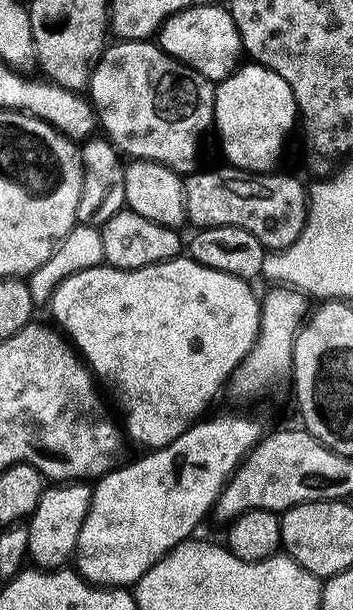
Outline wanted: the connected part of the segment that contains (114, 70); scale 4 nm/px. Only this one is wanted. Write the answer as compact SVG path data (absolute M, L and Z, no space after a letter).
M123 42L107 45L98 59L94 75L90 77L89 101L97 111L98 121L105 137L111 139L123 155L144 162L159 162L178 174L189 176L199 169L198 153L206 133L215 129L214 94L211 83L189 70L181 62L170 58L162 47L149 42Z

